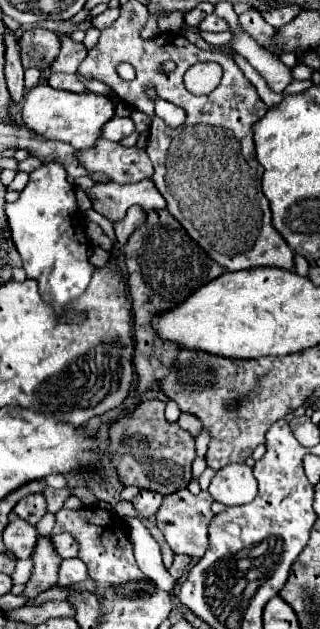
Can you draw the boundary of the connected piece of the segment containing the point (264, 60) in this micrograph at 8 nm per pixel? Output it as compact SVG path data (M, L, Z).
M235 36L233 48L267 80L269 88L277 94L285 90L285 86L293 80L291 70L279 62L277 56L263 50L251 36Z

